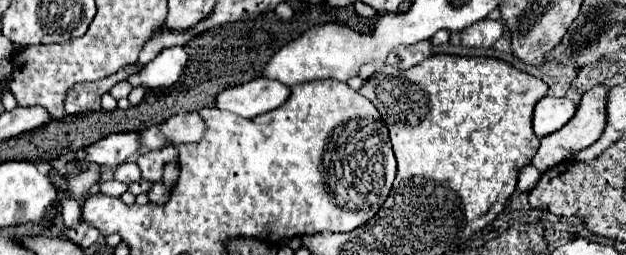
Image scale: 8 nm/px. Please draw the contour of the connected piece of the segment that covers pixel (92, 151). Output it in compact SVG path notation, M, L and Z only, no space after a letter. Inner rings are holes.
M138 133L108 135L106 139L100 139L98 143L86 147L84 161L74 159L72 163L82 167L84 171L88 169L90 163L96 163L100 167L118 167L136 151L138 151Z

